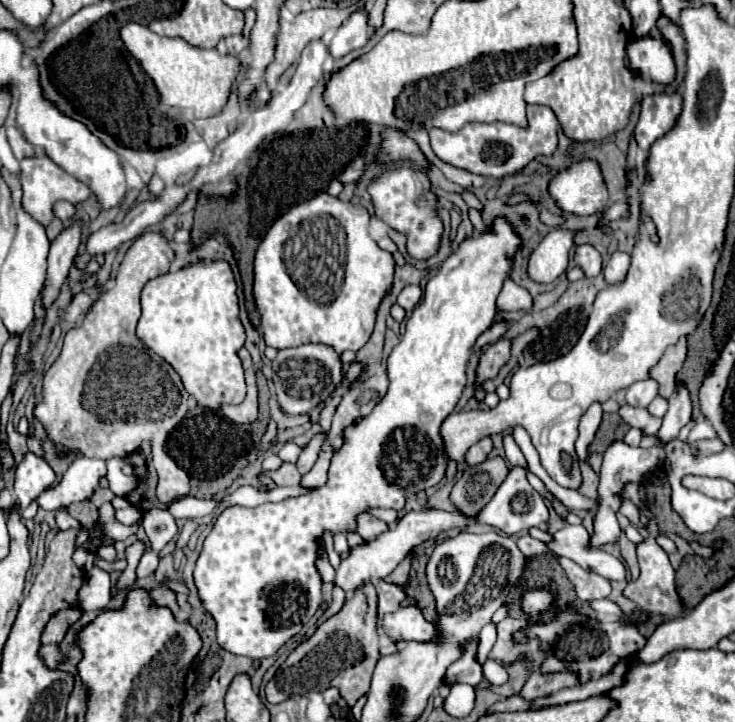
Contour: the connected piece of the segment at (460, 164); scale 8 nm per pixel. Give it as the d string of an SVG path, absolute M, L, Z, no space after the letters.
M528 105L528 127L516 127L508 123L468 123L458 133L446 133L440 129L430 131L434 153L452 167L470 171L482 177L500 179L504 175L518 173L538 155L552 155L558 147L558 119L550 107Z

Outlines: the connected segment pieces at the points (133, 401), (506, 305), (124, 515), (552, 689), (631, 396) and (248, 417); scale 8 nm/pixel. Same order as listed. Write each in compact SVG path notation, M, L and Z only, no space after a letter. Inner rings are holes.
M142 233L126 251L114 285L104 291L92 309L84 315L82 323L70 329L64 337L64 347L58 359L44 375L44 397L40 405L36 405L34 415L46 427L50 439L64 449L78 451L84 457L98 457L98 459L112 459L112 457L128 457L142 441L152 441L152 455L154 467L160 475L156 495L162 503L172 503L190 491L188 475L176 465L176 461L166 451L166 441L174 427L182 421L188 411L188 393L182 387L180 377L176 371L162 361L156 353L134 353L134 351L106 351L106 349L144 349L142 341L136 337L134 329L140 315L140 291L142 287L158 277L164 275L174 259L174 251L168 241L160 233ZM114 419L120 419L122 425L114 425Z
M506 279L500 295L498 295L498 313L508 313L508 311L522 311L532 307L532 297L524 287L518 287L516 283Z
M133 505L124 510L116 510L115 517L117 521L127 526L140 524L143 518L142 512Z
M534 671L524 683L520 697L524 697L526 701L536 701L536 697L550 697L552 693L558 693L560 689L566 689L572 685L576 685L576 677L568 671L552 673L552 675L540 675Z
M650 377L648 381L632 383L626 391L626 401L636 407L648 407L654 397L658 397L658 385L656 385L656 379L650 379Z
M240 349L240 359L244 363L244 371L246 371L246 385L248 385L248 395L240 405L226 405L224 407L224 415L234 421L234 423L242 423L248 425L252 421L256 421L258 415L258 403L256 403L256 369L252 365L252 357L248 353L248 349Z

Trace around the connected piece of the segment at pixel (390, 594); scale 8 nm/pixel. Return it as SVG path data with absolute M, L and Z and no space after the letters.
M376 581L376 591L378 591L378 631L384 635L384 629L382 629L384 617L388 613L394 613L406 595L400 587L394 587L392 583L386 583L386 581Z

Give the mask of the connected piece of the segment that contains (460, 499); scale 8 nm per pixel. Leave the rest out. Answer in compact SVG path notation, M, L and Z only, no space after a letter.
M492 457L482 461L480 465L466 467L462 477L452 487L452 505L460 509L460 513L476 517L476 513L480 513L480 509L484 509L484 505L494 497L506 475L508 467L502 457Z

